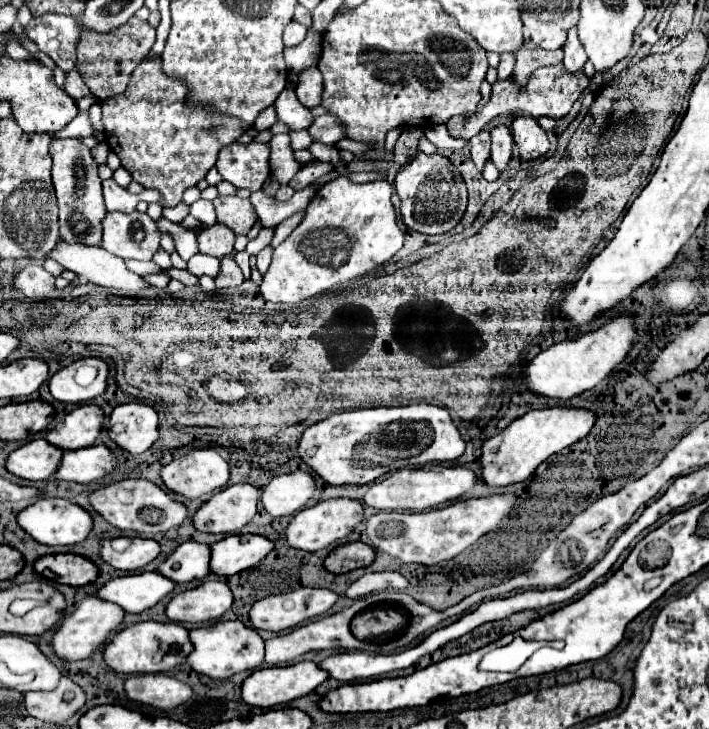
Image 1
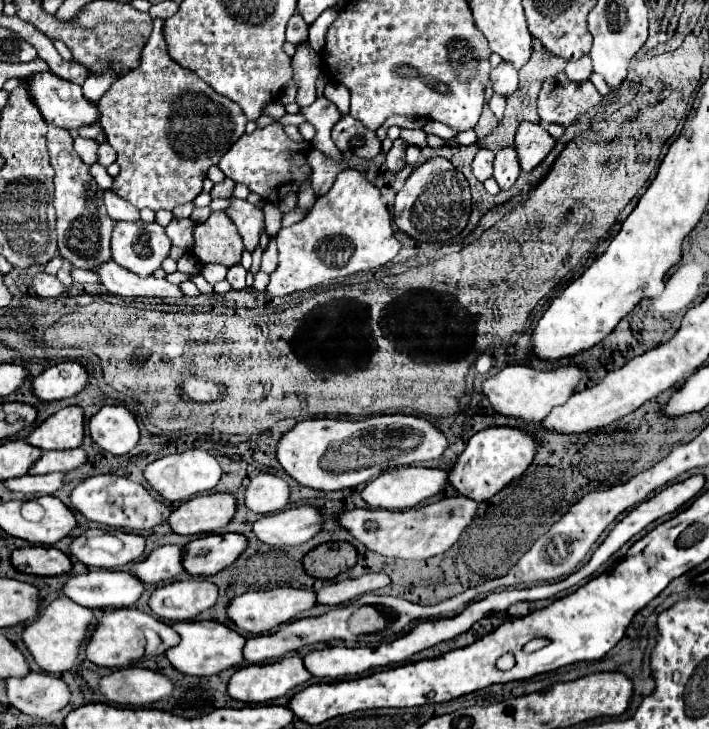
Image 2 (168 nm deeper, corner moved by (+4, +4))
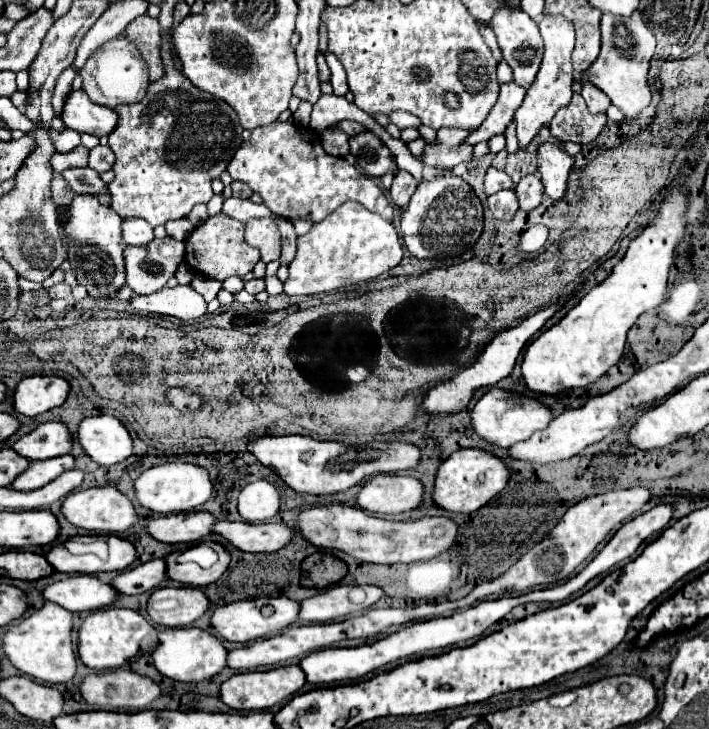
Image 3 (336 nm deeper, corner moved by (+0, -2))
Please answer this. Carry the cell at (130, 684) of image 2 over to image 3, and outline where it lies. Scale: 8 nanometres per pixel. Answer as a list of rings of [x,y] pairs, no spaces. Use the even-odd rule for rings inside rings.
[[[129,669],[89,673],[81,681],[79,691],[87,703],[129,711],[139,711],[161,695],[157,683]]]

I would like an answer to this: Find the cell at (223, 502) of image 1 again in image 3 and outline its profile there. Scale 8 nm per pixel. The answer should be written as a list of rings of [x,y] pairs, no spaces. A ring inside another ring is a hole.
[[[193,511],[181,515],[165,515],[149,519],[145,531],[161,543],[195,543],[197,539],[209,535],[209,527],[215,517],[207,511]]]

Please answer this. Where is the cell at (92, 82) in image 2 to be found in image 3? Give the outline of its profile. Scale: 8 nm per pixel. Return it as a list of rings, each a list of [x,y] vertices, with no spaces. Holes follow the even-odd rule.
[[[119,35],[111,41],[107,41],[105,45],[101,45],[83,65],[83,69],[79,71],[79,75],[83,77],[83,91],[89,95],[89,99],[97,105],[115,109],[119,105],[133,105],[139,103],[149,87],[149,69],[145,59],[141,57],[139,49],[135,47],[133,41],[129,41],[125,35]]]

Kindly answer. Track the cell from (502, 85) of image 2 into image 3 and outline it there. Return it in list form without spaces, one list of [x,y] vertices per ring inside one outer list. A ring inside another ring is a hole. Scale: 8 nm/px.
[[[505,83],[501,85],[501,93],[499,99],[493,107],[493,111],[487,115],[485,123],[481,123],[481,127],[477,127],[471,135],[469,135],[469,143],[479,143],[479,141],[487,141],[495,135],[505,133],[507,125],[513,121],[515,111],[521,107],[523,99],[525,99],[525,89],[519,87],[517,83]]]

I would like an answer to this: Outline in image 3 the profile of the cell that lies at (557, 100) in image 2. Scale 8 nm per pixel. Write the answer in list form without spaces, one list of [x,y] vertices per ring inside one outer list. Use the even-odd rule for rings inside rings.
[[[579,93],[573,95],[569,107],[563,107],[551,121],[549,131],[559,141],[573,141],[573,143],[591,143],[603,131],[607,123],[605,115],[589,115],[585,101]]]

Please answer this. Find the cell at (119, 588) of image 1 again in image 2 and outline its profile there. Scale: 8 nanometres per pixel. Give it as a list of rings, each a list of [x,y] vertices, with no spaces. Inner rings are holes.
[[[91,571],[73,575],[63,587],[63,593],[75,603],[91,609],[101,607],[131,607],[145,591],[145,583],[125,571]]]

